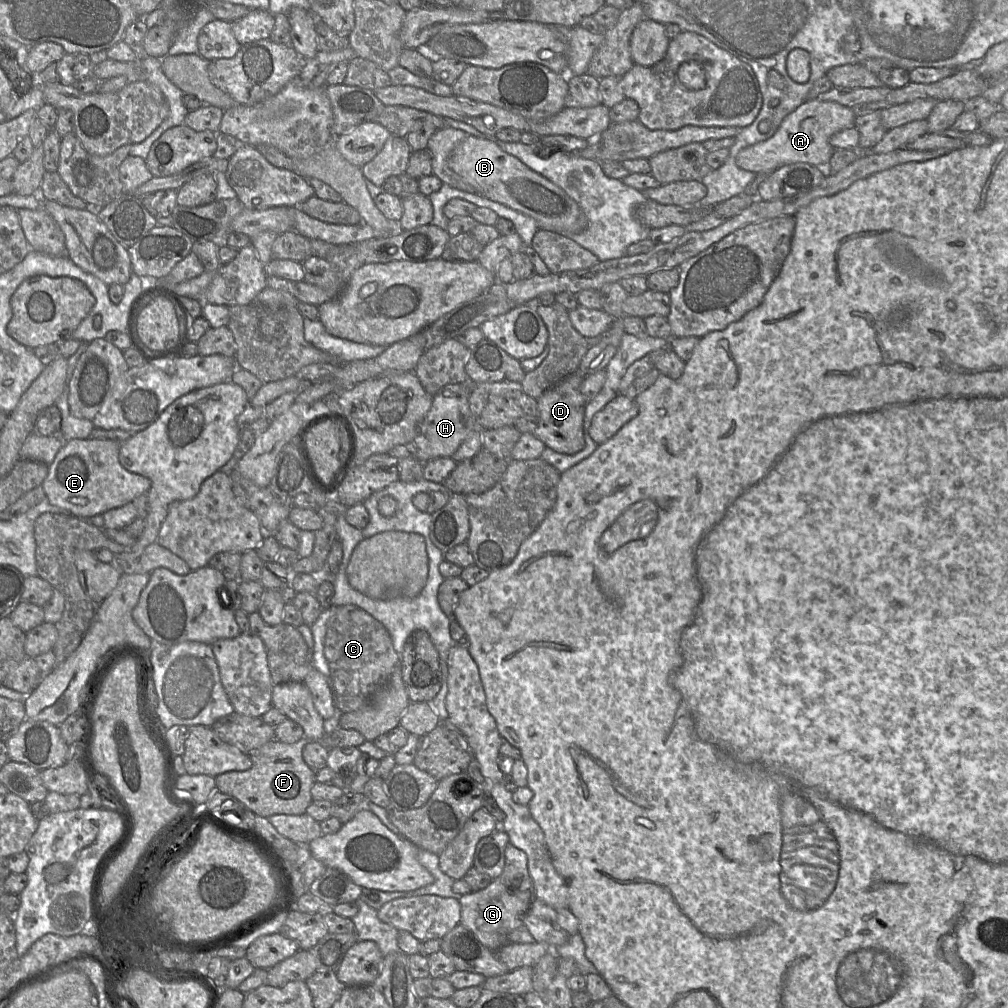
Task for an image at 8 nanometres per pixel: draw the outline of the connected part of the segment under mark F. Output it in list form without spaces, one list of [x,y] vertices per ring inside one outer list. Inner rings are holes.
[[[302,737],[295,743],[283,743],[276,739],[265,743],[248,754],[252,766],[244,771],[229,771],[216,776],[216,789],[237,798],[255,815],[302,815],[313,801],[311,788],[314,784],[312,769],[302,757],[303,747],[310,742]]]

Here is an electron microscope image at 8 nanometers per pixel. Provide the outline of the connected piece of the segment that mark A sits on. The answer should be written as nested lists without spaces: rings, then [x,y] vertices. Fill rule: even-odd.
[[[817,98],[806,101],[782,120],[772,137],[740,150],[736,164],[739,168],[755,174],[772,173],[783,165],[797,162],[825,168],[835,150],[830,144],[831,136],[842,130],[854,128],[857,114],[854,108],[837,102],[820,101]]]

